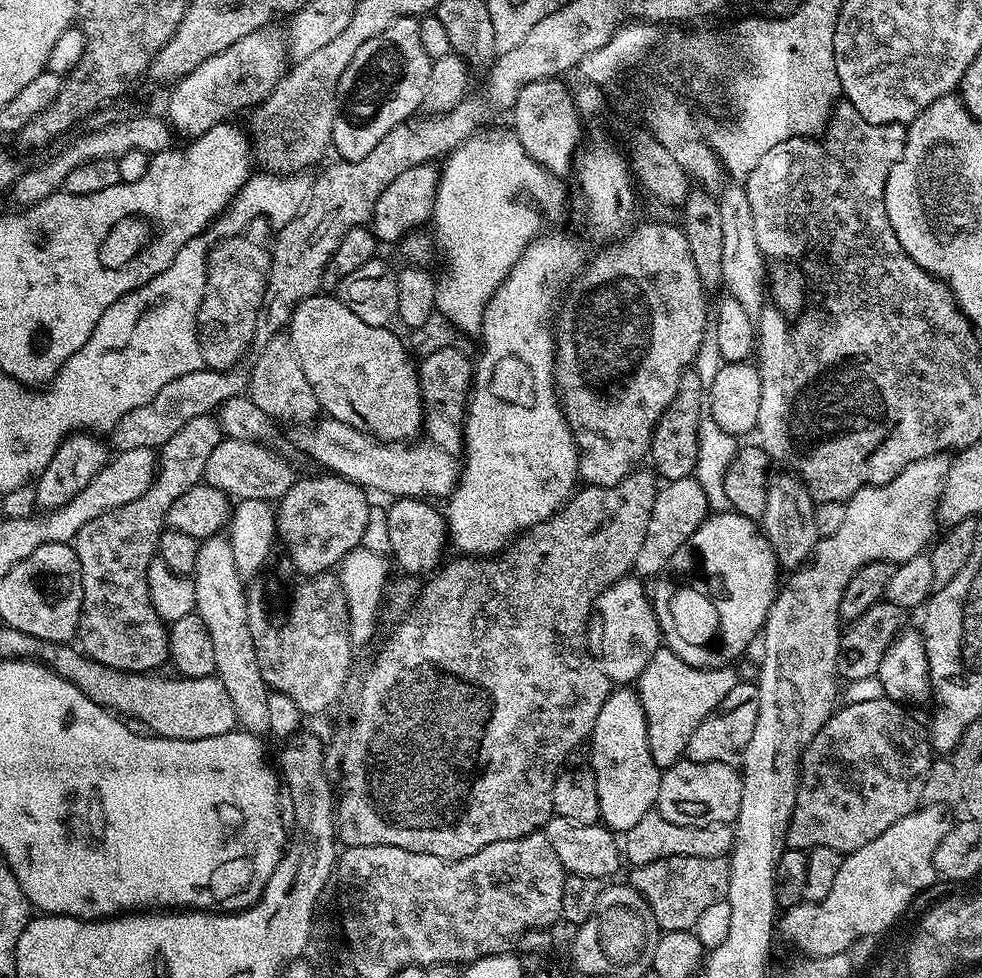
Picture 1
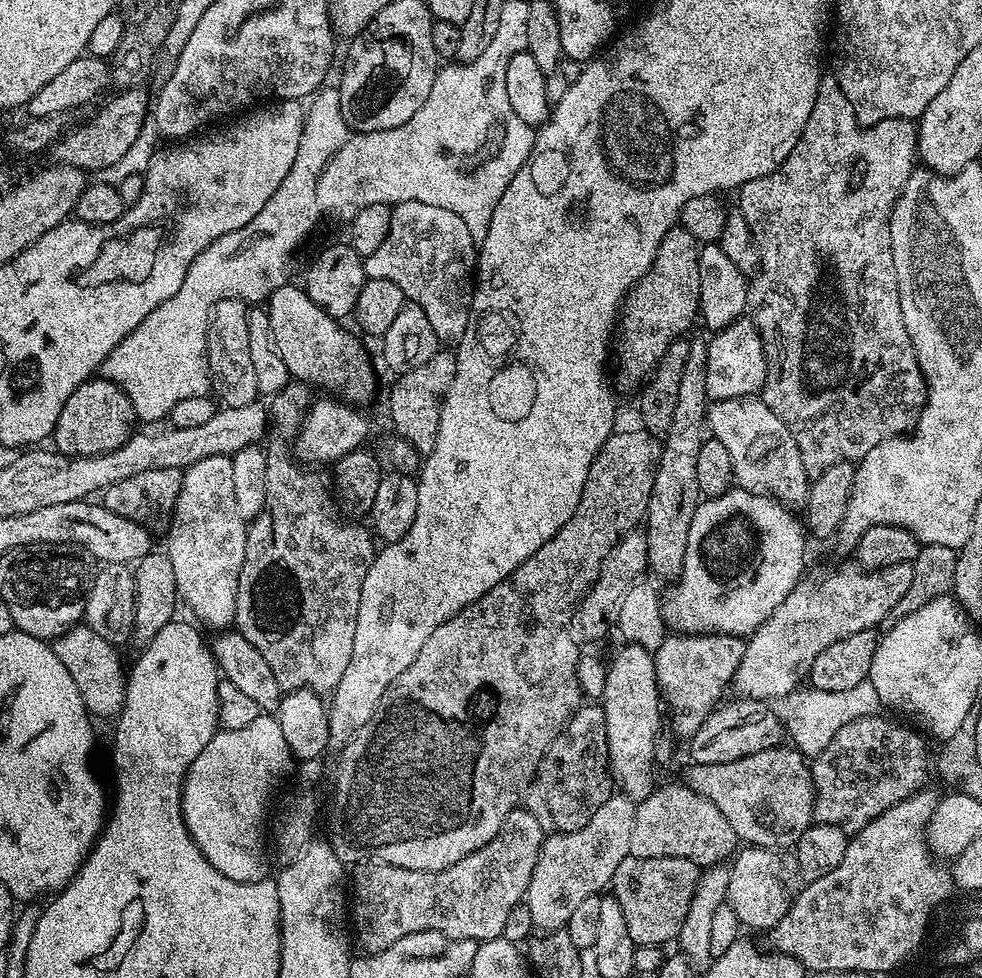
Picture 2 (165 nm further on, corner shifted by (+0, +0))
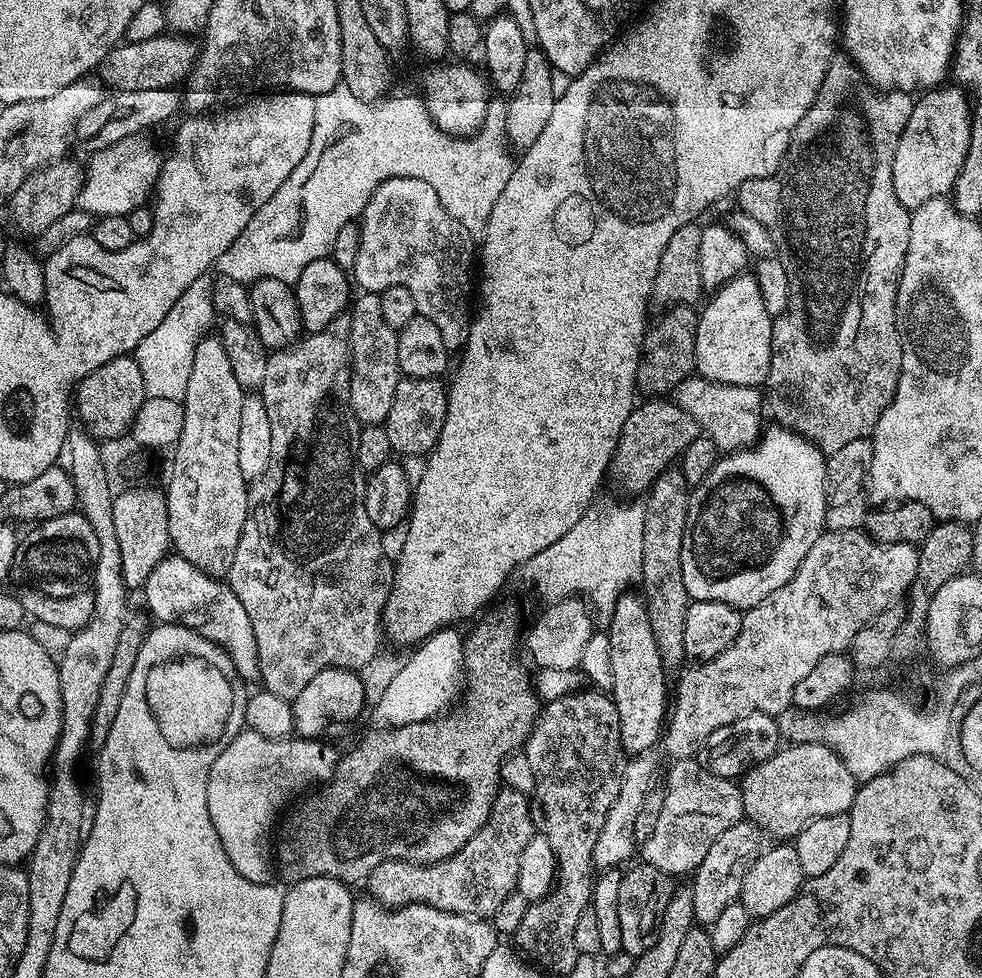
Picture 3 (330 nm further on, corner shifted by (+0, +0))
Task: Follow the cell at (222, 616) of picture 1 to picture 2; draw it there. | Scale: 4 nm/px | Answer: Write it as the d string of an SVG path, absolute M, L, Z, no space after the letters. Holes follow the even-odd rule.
M211 456L210 458L202 458L198 462L194 462L188 468L183 469L182 475L184 481L180 487L180 493L176 499L176 507L171 513L172 533L168 536L168 548L166 547L166 555L170 558L170 566L174 566L174 582L176 590L181 601L184 600L192 607L192 612L197 616L195 619L201 625L209 624L215 630L228 630L233 627L236 618L236 603L238 602L238 574L242 570L242 562L246 558L246 542L250 538L248 532L249 525L242 518L242 514L238 510L238 494L234 494L234 466L232 465L231 456Z

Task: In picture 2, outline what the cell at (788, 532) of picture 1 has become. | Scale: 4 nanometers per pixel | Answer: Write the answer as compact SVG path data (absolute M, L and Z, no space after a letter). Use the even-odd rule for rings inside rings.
M743 396L709 403L706 424L714 439L726 446L730 462L734 466L735 483L739 487L745 488L747 492L771 496L789 510L803 510L808 505L810 477L804 469L798 442L794 442L794 434L790 434L786 422L782 422L782 418L778 418L778 414L774 414L774 410L770 410L770 406L766 406L763 399Z

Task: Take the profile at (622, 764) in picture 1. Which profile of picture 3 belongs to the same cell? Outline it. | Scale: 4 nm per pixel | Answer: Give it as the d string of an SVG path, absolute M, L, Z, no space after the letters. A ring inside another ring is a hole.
M628 590L623 594L616 597L616 605L614 606L614 614L612 615L612 620L608 623L606 629L608 637L610 638L610 670L614 673L614 678L612 679L612 686L610 689L610 695L614 706L618 710L618 726L620 727L620 733L622 734L622 746L624 747L625 753L635 754L638 752L650 752L653 751L661 743L662 733L666 727L666 713L670 708L670 680L666 677L666 671L662 664L662 658L659 657L658 645L654 640L654 633L650 626L650 616L647 614L647 606L645 604L645 597L643 595L637 594L635 596L635 591Z

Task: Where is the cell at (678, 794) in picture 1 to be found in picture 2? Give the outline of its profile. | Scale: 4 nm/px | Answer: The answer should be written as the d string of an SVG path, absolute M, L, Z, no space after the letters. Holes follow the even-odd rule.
M777 746L770 750L762 750L758 754L750 754L746 758L738 758L738 762L725 764L692 764L689 767L686 783L702 798L714 802L722 814L726 814L726 822L734 826L737 841L753 848L767 848L769 844L776 850L791 849L802 838L802 834L814 823L812 811L816 801L816 791L812 785L812 770L809 761L795 747Z

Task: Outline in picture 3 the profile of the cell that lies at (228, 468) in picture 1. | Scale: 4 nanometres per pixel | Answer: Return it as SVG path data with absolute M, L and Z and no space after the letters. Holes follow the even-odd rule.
M361 291L351 301L350 315L350 406L361 425L383 424L386 414L390 414L390 406L394 403L394 390L398 390L398 382L402 379L398 362L398 332L390 326L390 322L386 322L386 318L382 318L382 302L377 293Z

